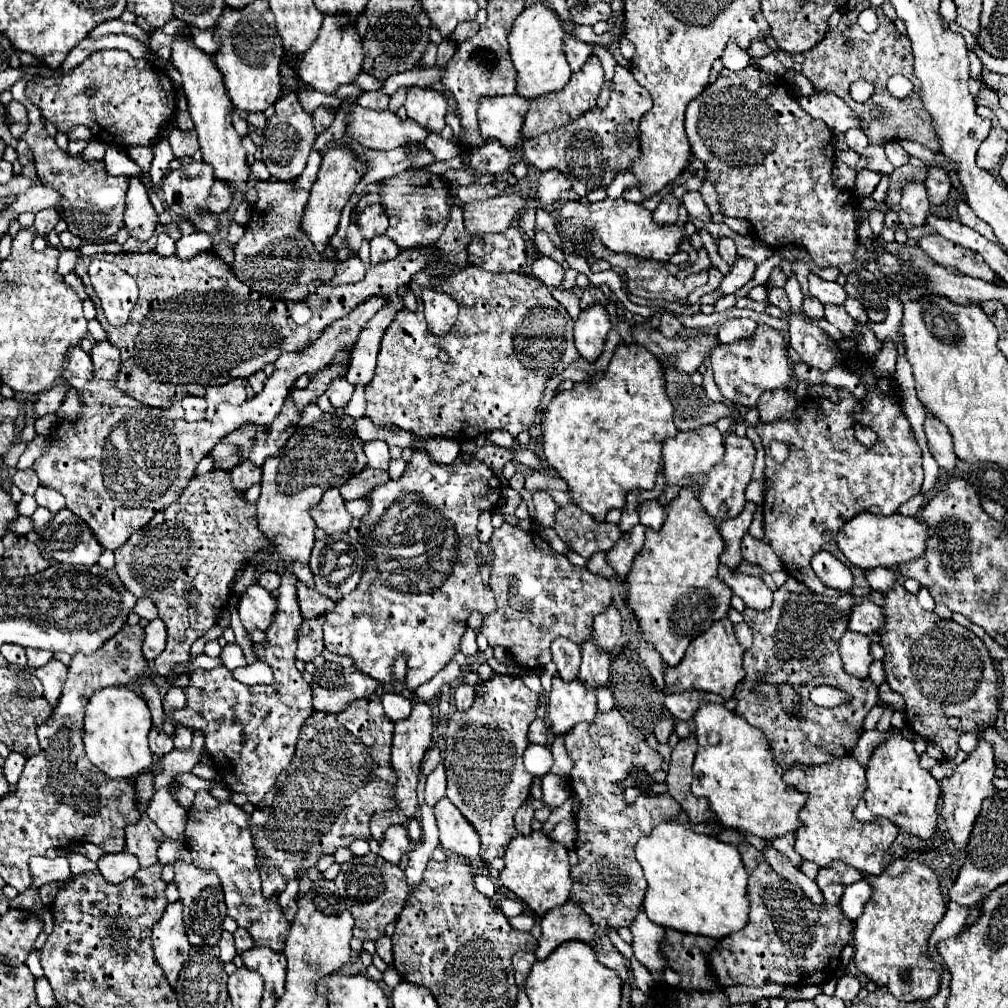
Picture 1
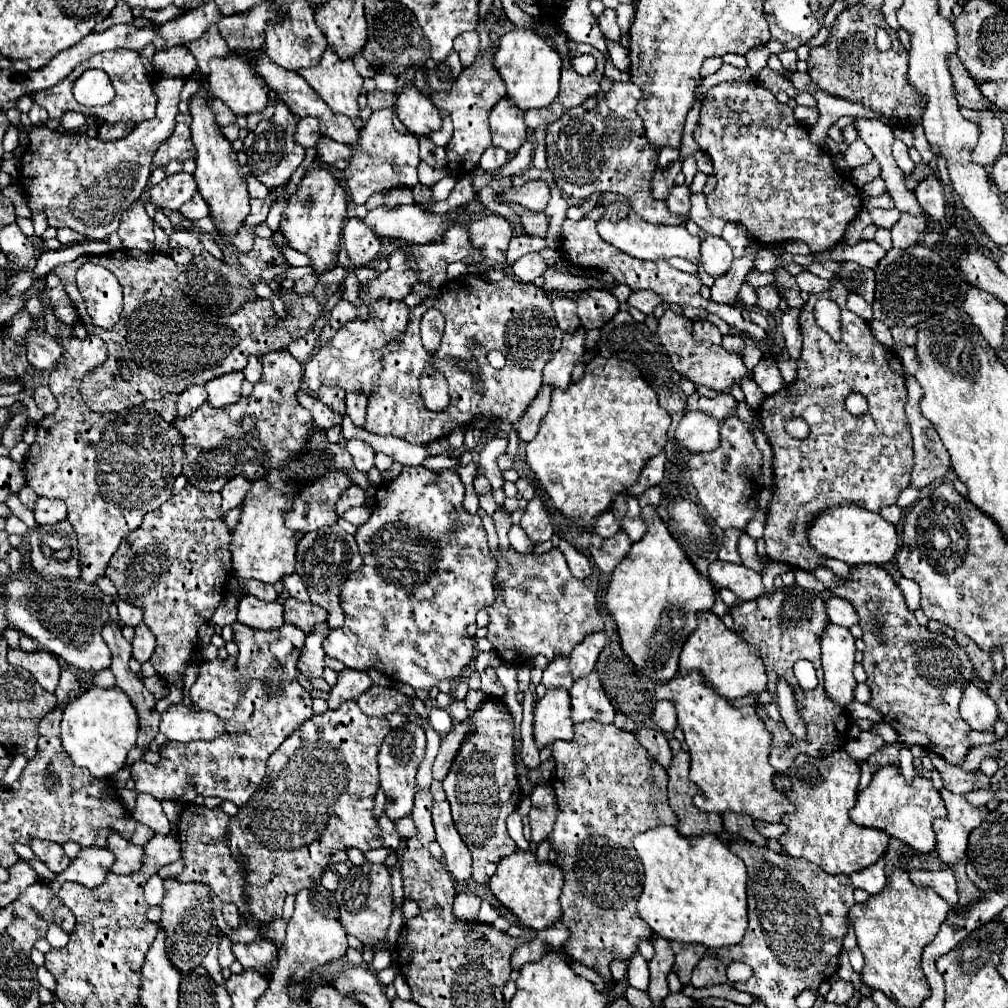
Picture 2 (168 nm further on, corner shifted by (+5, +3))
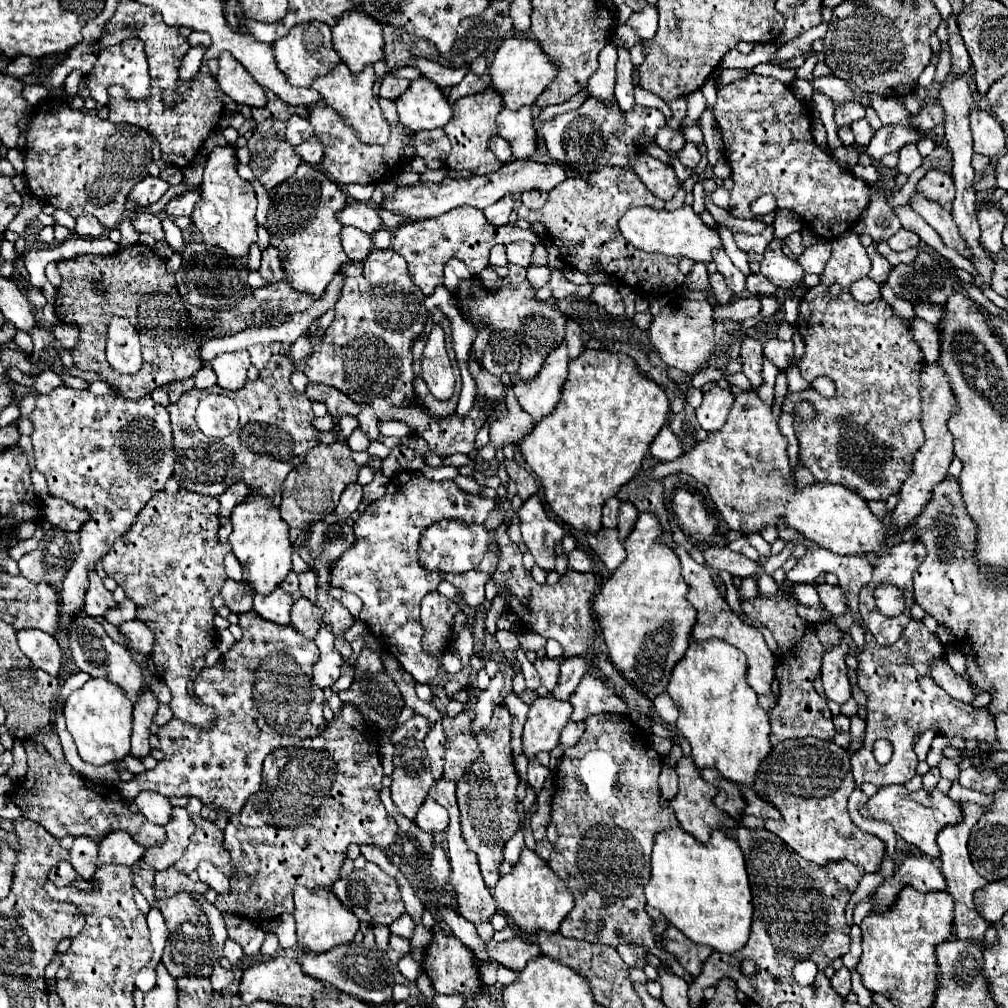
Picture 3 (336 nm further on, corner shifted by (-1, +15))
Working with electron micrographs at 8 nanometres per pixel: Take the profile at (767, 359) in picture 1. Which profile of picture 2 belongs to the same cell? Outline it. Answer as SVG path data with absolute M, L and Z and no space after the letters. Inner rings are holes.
M666 310L660 318L658 336L670 354L670 360L674 368L688 376L694 384L702 384L708 388L714 388L716 392L730 392L734 386L740 386L742 380L750 378L750 370L744 364L744 356L740 352L728 352L722 346L710 344L710 342L694 342L692 340L692 320L688 320L682 314L676 314L674 310Z

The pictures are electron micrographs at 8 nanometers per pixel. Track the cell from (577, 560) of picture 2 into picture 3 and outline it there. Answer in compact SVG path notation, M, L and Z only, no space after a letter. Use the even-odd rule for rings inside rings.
M578 548L568 554L568 564L570 564L570 570L574 570L574 572L590 572L590 566L592 566L586 552L578 550Z

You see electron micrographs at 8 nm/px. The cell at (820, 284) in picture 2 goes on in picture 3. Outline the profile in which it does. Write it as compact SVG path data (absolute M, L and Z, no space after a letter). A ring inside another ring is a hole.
M818 240L812 246L804 248L802 256L798 256L798 264L804 268L804 272L822 274L822 268L826 266L828 258L830 258L830 242Z

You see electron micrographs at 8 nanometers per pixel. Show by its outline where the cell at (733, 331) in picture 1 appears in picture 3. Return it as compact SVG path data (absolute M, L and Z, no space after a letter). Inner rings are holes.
M746 338L742 342L742 350L740 350L740 358L744 360L744 374L750 382L750 386L756 390L764 384L762 380L762 342L756 338Z

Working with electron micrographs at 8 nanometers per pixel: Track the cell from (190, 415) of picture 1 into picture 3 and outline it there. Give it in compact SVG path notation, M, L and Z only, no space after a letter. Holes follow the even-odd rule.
M208 364L202 366L202 368L198 370L198 374L196 374L196 388L204 390L204 388L210 388L210 386L214 386L214 384L216 384L214 370L212 370Z

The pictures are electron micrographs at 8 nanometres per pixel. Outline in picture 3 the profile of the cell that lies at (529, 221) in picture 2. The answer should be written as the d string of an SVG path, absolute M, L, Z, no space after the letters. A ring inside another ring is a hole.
M542 190L522 192L522 202L526 208L542 208L542 204L546 204L546 200L548 200L548 192L542 192Z

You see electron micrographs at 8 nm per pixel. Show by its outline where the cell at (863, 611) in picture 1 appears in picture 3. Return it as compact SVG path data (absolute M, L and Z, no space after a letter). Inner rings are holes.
M816 584L816 592L820 596L820 604L832 614L832 616L840 616L848 612L846 600L842 596L842 590L838 586L830 586L830 584Z

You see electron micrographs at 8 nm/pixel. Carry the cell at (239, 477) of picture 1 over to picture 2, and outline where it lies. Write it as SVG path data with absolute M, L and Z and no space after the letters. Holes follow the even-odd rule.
M234 476L232 480L228 480L228 484L224 484L224 488L220 490L220 494L222 494L220 516L224 516L228 510L240 506L250 488L252 488L252 480L244 478L244 476Z

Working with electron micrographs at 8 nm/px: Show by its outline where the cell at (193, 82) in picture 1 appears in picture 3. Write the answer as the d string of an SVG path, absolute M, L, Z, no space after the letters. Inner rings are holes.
M216 146L214 152L210 152L208 162L206 162L206 170L204 170L204 182L200 186L202 192L202 200L196 202L194 212L192 212L192 222L198 228L198 232L202 234L204 244L212 244L212 246L220 246L228 256L240 258L246 256L250 250L250 244L258 242L258 234L256 234L256 194L254 194L254 186L246 180L242 180L236 172L236 154L234 148L228 146Z

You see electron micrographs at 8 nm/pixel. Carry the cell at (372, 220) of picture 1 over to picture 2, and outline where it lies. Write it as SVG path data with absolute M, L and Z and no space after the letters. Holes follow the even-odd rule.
M348 218L342 228L344 248L354 266L362 266L380 252L380 236L362 218Z

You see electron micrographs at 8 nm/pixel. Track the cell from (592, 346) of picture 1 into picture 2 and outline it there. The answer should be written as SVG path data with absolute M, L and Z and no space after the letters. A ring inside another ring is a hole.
M576 328L574 332L566 332L562 340L562 348L554 354L554 358L544 368L544 384L556 388L570 386L570 374L574 366L582 360L586 352L586 328Z

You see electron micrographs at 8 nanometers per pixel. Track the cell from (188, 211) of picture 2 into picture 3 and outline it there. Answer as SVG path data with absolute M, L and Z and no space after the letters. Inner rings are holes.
M200 190L194 192L184 192L176 198L172 198L166 206L164 206L164 214L166 216L190 216L190 212L194 210L194 204L200 200Z

